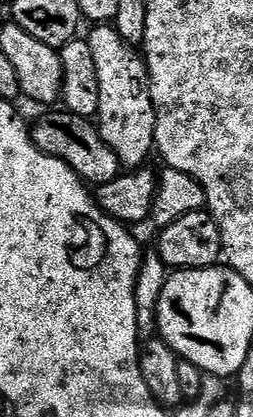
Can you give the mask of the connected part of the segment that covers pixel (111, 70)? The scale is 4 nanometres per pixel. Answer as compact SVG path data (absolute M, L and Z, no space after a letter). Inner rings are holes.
M98 24L91 30L94 31L88 35L88 41L92 48L92 61L96 64L96 80L100 80L100 108L96 115L98 131L104 144L116 152L123 167L145 167L150 153L153 155L156 150L156 112L145 57L135 47L129 46L113 25Z

